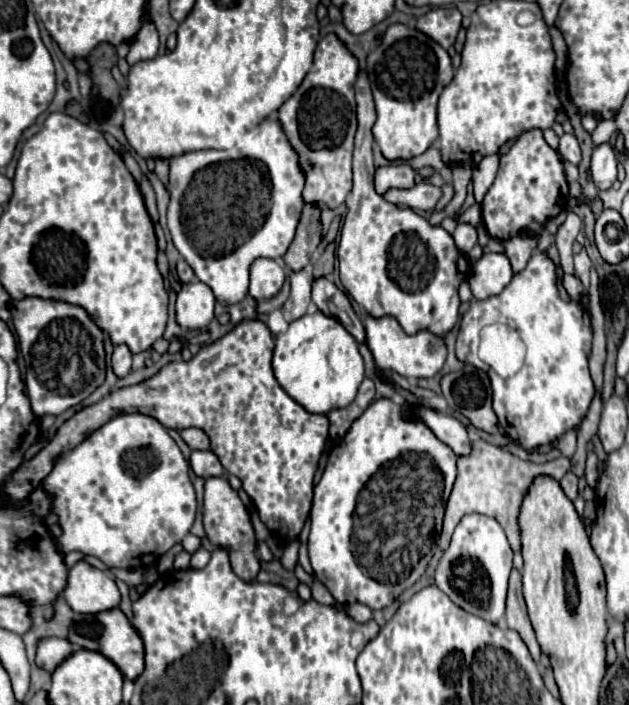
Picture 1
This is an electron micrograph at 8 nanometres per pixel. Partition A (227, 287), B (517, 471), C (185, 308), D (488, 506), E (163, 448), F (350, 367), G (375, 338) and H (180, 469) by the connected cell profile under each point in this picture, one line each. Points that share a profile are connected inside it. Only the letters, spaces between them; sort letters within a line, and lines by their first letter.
A
B D
C
E H
F
G

